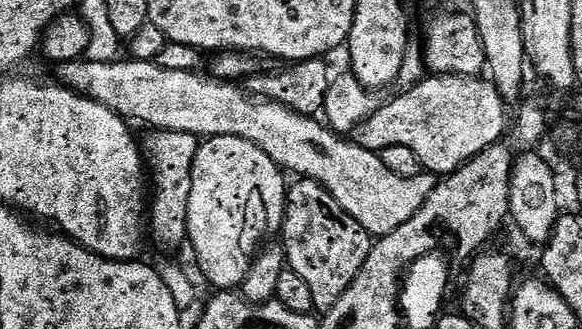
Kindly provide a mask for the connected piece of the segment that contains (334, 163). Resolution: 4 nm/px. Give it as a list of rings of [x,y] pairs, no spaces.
[[[118,58],[109,62],[71,60],[68,64],[58,65],[57,71],[58,79],[67,88],[88,96],[90,100],[101,102],[101,106],[113,110],[128,122],[140,120],[141,123],[148,124],[148,129],[160,132],[185,132],[200,138],[236,136],[253,142],[261,150],[265,150],[265,154],[269,154],[269,158],[273,158],[273,162],[278,164],[284,173],[296,172],[296,177],[316,180],[322,188],[329,190],[329,194],[333,194],[333,198],[341,202],[343,209],[353,218],[357,218],[363,229],[375,238],[387,236],[413,218],[425,206],[437,183],[436,177],[426,170],[417,174],[417,178],[401,178],[385,167],[379,153],[362,149],[359,144],[336,134],[326,123],[310,116],[299,116],[284,104],[273,104],[256,98],[234,83],[216,80],[207,74],[199,76],[203,74],[198,71],[165,70],[158,62],[130,58]]]

